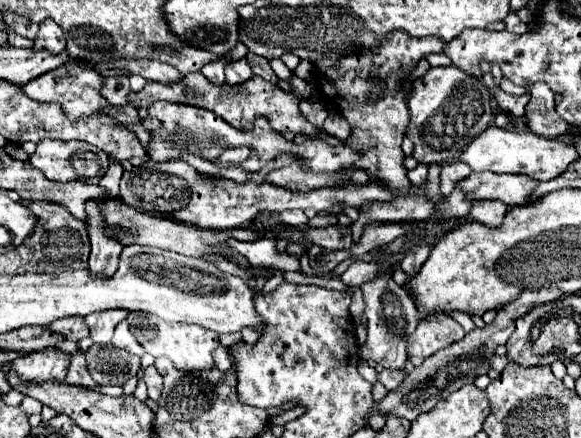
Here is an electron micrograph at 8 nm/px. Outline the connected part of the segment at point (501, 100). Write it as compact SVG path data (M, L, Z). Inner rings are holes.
M482 74L482 78L484 78L486 86L494 92L498 106L500 106L508 116L524 116L524 108L526 108L528 100L530 100L530 98L526 98L526 94L524 94L524 96L510 96L510 94L506 94L504 90L500 90L500 88L494 84L492 74Z

